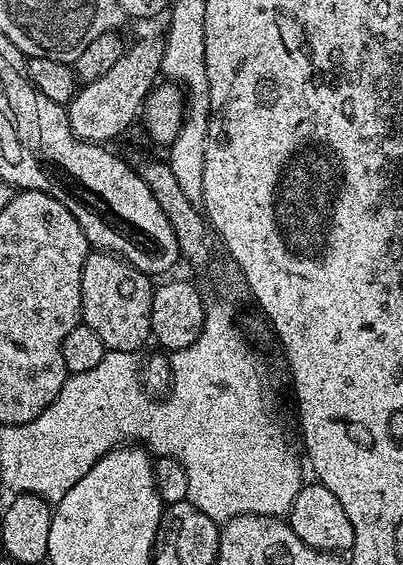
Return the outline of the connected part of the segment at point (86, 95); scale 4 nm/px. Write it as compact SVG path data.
M145 37L131 43L114 68L95 81L84 84L67 105L68 121L76 136L90 143L109 143L144 110L145 99L161 72L164 38Z

